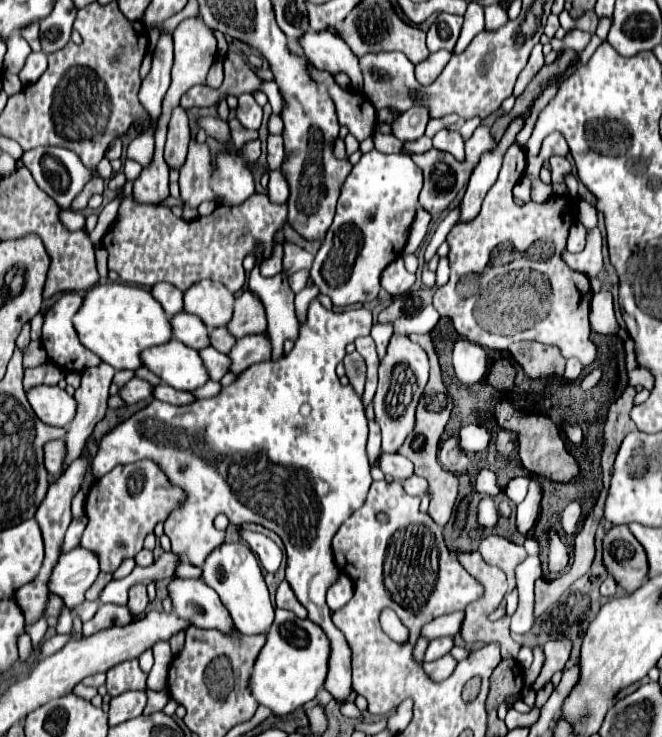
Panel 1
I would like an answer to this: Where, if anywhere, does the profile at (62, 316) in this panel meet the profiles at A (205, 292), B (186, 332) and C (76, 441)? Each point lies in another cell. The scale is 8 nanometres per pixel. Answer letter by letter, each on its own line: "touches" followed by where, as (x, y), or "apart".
A: apart
B: apart
C: touches (92, 367)

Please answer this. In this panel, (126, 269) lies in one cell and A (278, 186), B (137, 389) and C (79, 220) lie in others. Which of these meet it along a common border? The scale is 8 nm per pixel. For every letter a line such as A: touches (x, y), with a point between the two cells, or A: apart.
A: touches (274, 202)
B: apart
C: apart

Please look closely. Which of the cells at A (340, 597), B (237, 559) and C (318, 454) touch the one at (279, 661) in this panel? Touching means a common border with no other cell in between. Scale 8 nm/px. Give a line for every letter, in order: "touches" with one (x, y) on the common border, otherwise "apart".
A: apart
B: touches (271, 623)
C: touches (329, 646)

